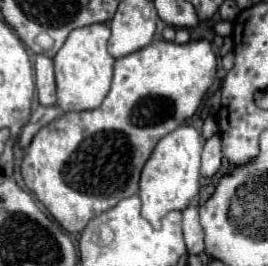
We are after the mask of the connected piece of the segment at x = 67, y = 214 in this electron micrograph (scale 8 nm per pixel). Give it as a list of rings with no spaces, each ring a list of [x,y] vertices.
[[[155,40],[129,56],[117,58],[111,90],[99,108],[65,112],[35,134],[21,162],[25,186],[67,232],[81,232],[91,218],[113,208],[119,200],[137,194],[141,168],[151,156],[155,144],[195,114],[205,92],[213,84],[215,72],[217,56],[207,40],[193,40],[189,44]]]

